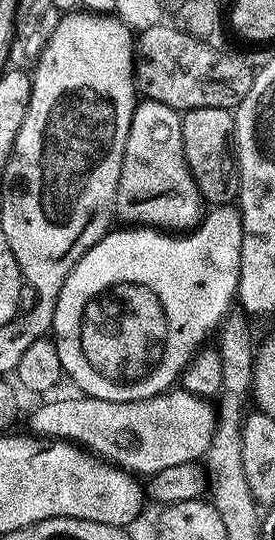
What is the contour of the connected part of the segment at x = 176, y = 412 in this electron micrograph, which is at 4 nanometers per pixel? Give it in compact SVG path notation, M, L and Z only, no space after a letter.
M170 390L135 402L107 402L76 395L70 400L49 400L39 405L29 416L28 431L38 438L67 440L141 478L154 476L167 466L200 461L217 429L218 409L193 392Z

